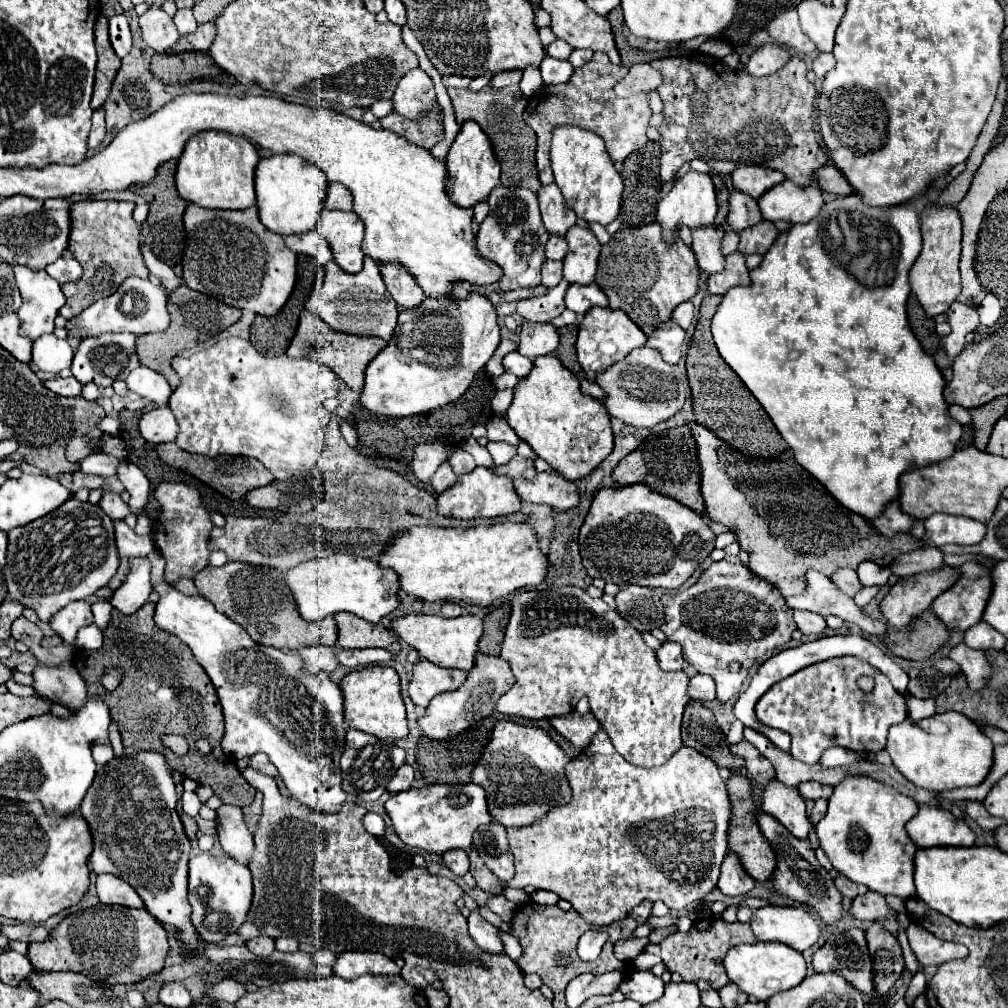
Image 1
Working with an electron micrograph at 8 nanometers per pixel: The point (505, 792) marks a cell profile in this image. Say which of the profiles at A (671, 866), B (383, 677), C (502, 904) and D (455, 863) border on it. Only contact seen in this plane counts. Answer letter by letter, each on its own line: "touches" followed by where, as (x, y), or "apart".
A: touches (554, 807)
B: apart
C: apart
D: apart

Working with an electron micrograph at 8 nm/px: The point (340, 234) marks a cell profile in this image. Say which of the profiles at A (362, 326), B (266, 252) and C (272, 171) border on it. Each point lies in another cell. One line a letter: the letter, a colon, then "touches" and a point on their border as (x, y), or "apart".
A: touches (346, 270)
B: apart
C: touches (319, 217)

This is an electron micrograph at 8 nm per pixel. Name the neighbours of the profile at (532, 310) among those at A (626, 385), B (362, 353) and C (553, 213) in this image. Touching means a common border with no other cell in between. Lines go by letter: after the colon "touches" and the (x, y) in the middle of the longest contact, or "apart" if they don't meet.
A: apart
B: apart
C: apart

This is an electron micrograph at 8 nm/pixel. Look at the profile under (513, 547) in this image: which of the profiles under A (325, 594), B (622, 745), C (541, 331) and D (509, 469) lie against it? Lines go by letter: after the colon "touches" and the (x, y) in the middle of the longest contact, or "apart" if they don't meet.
A: touches (392, 570)
B: touches (525, 589)
C: apart
D: apart

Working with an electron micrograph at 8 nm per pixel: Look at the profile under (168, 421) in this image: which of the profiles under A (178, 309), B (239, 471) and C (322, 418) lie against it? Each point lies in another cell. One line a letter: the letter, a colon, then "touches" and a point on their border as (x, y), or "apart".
A: apart
B: touches (164, 442)
C: touches (176, 423)

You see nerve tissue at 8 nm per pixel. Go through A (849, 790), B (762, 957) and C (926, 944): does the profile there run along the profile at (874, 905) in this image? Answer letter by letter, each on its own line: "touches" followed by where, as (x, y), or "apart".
A: touches (877, 892)
B: apart
C: apart

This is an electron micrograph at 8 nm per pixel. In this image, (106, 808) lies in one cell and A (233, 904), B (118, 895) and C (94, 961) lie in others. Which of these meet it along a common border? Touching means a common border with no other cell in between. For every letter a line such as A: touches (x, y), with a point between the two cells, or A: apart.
A: touches (190, 903)
B: touches (127, 883)
C: touches (156, 919)

